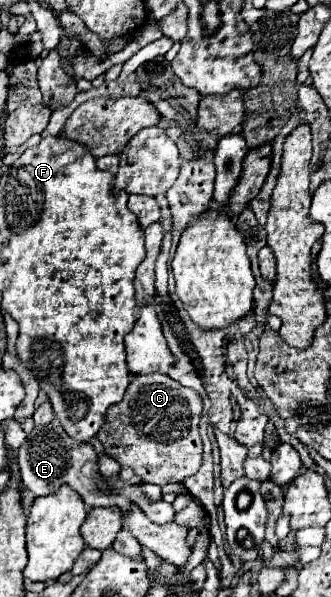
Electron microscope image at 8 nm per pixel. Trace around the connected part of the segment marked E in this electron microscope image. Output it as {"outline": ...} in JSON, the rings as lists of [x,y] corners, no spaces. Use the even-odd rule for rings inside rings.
{"outline":[[[56,418],[50,424],[36,426],[26,436],[24,444],[18,450],[18,464],[20,464],[22,482],[28,490],[34,492],[34,496],[48,496],[48,494],[56,492],[62,484],[68,484],[72,490],[76,490],[80,494],[84,504],[90,508],[94,508],[94,506],[118,506],[122,510],[128,510],[130,504],[138,504],[154,524],[162,526],[162,524],[174,522],[176,512],[174,512],[172,504],[168,504],[164,500],[152,504],[144,494],[140,494],[136,490],[136,486],[132,486],[128,482],[116,480],[114,484],[110,484],[108,492],[100,492],[96,488],[96,476],[98,476],[98,460],[96,458],[98,456],[96,456],[96,450],[92,448],[92,444],[78,442],[72,436],[68,436]]]}

